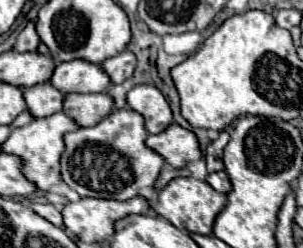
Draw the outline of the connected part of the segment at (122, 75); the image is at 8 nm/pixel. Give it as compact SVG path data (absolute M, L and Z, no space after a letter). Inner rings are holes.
M122 51L122 53L106 59L100 67L106 71L106 75L110 77L112 83L122 83L124 79L128 79L134 73L136 57L130 51Z

